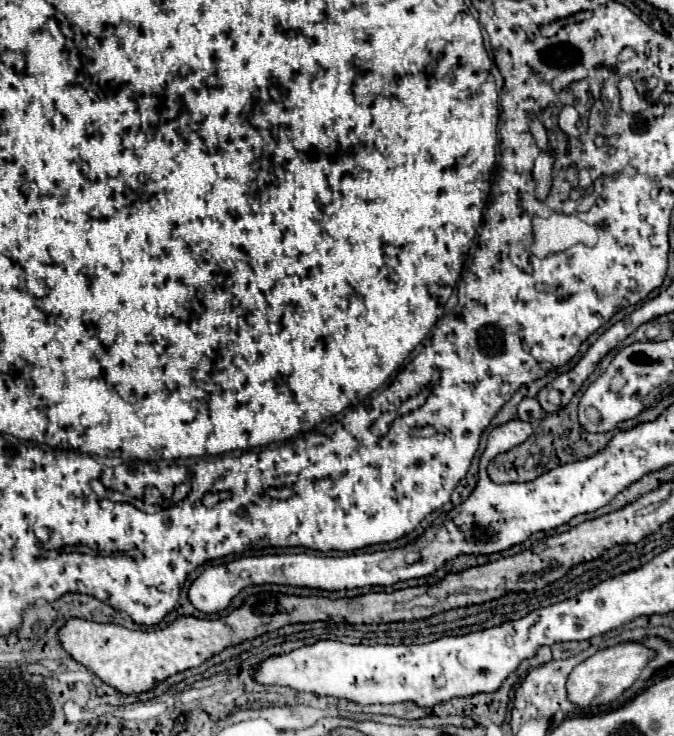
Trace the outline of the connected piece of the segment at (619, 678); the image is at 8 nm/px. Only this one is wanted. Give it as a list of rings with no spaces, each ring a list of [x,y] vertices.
[[[634,642],[618,644],[614,648],[606,648],[606,650],[596,652],[594,656],[590,656],[584,662],[580,662],[570,672],[568,682],[566,682],[568,700],[572,704],[576,704],[578,708],[600,706],[600,704],[616,700],[624,690],[628,690],[636,682],[636,678],[646,668],[646,664],[648,664],[650,658],[652,658],[652,652],[648,648],[644,648],[642,644],[634,644]]]

